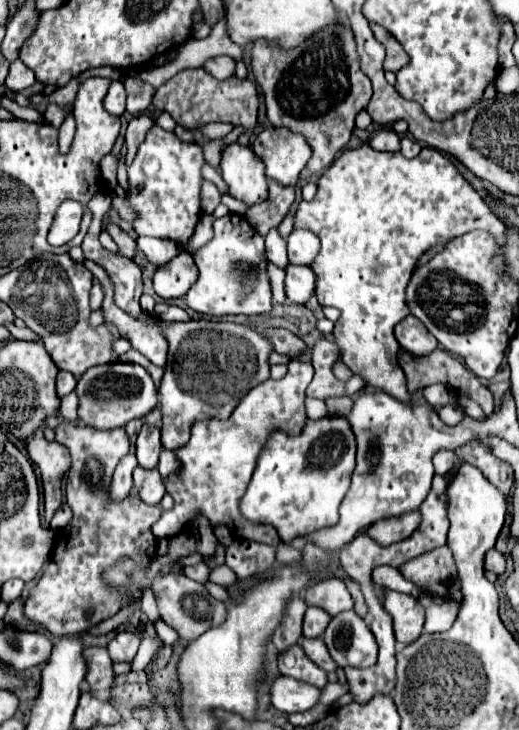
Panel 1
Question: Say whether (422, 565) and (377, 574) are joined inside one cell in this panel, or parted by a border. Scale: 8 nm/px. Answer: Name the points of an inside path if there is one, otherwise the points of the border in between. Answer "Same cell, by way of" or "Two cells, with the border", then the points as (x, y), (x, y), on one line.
Two cells, with the border (398, 567), (403, 578), (417, 585), (423, 592)

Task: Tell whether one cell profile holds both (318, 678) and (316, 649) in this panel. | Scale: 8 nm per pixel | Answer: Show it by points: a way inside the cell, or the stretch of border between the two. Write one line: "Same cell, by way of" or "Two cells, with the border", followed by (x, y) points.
Two cells, with the border (299, 643), (303, 647), (305, 654), (319, 668), (322, 668), (323, 670), (325, 670), (325, 672), (328, 673)

